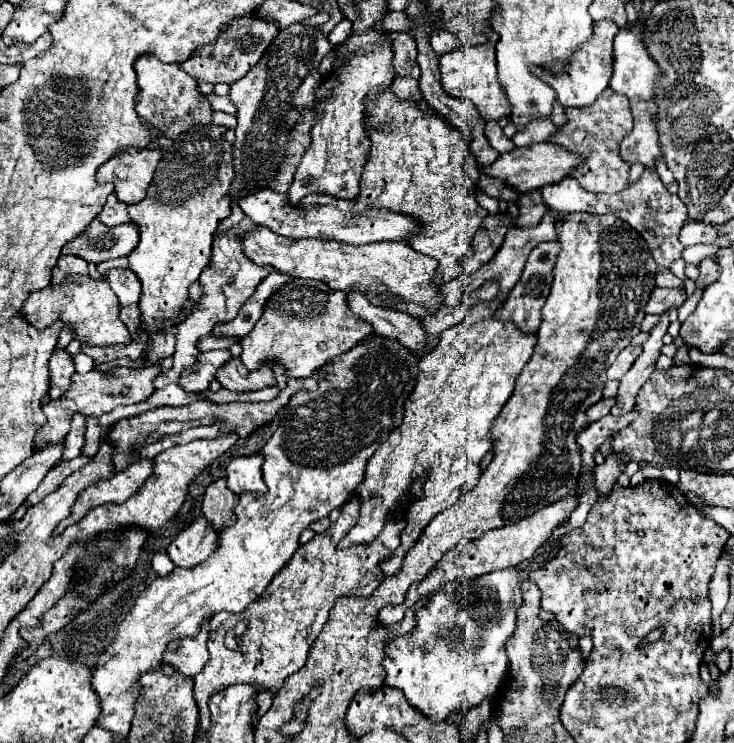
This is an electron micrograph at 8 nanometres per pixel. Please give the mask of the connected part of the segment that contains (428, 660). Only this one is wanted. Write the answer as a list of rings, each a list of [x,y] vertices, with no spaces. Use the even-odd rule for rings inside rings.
[[[514,567],[504,571],[486,573],[472,581],[450,581],[440,593],[430,597],[430,603],[416,611],[416,627],[404,635],[394,637],[386,649],[384,685],[400,689],[408,703],[424,713],[432,723],[444,721],[452,711],[462,705],[474,707],[482,699],[496,695],[506,683],[508,659],[504,651],[506,639],[512,635],[516,625],[516,611],[522,605],[520,575]]]

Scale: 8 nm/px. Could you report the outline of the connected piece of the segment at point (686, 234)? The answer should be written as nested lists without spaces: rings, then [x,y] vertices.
[[[686,221],[686,225],[680,231],[680,243],[684,247],[690,247],[694,243],[712,243],[716,239],[718,227],[704,225],[698,221]]]

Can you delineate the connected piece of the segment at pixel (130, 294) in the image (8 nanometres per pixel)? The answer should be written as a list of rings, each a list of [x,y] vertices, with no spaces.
[[[110,269],[106,277],[110,289],[116,293],[122,307],[136,305],[140,299],[140,281],[132,269]]]

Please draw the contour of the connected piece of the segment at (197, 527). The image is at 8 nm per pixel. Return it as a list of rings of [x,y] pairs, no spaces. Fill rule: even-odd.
[[[196,517],[190,525],[186,525],[166,547],[168,557],[176,567],[194,567],[216,549],[218,535],[214,529],[210,529],[208,521],[204,517]]]

